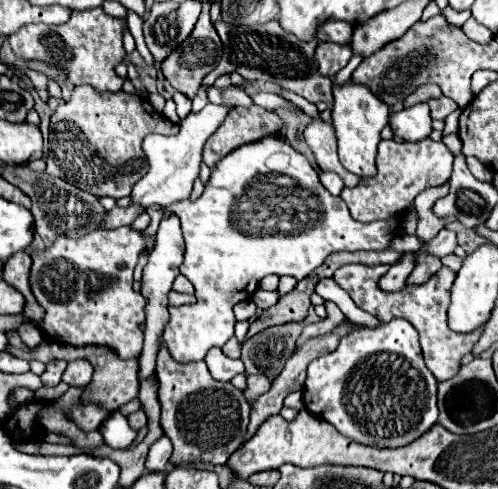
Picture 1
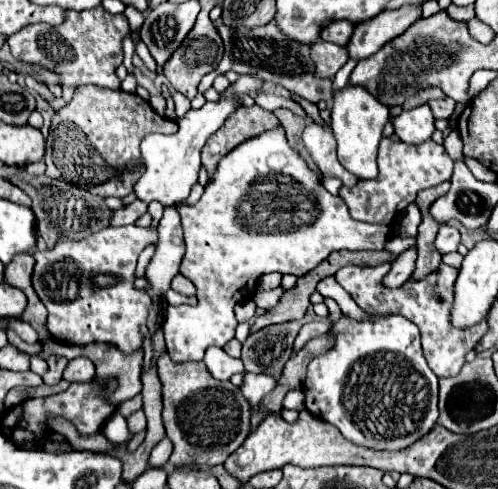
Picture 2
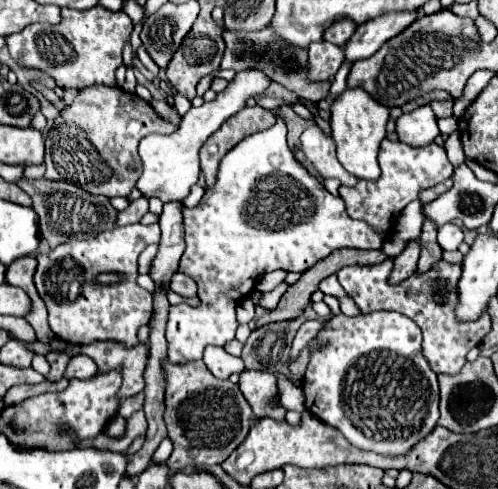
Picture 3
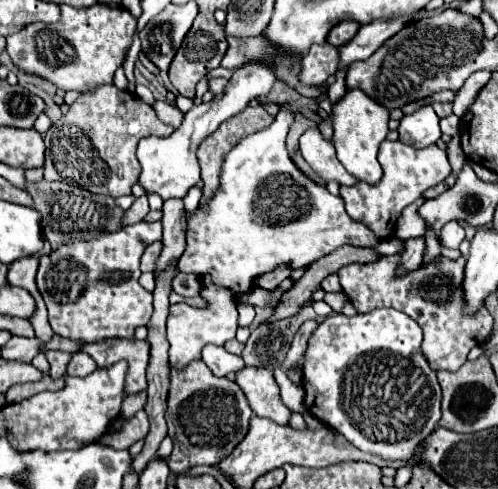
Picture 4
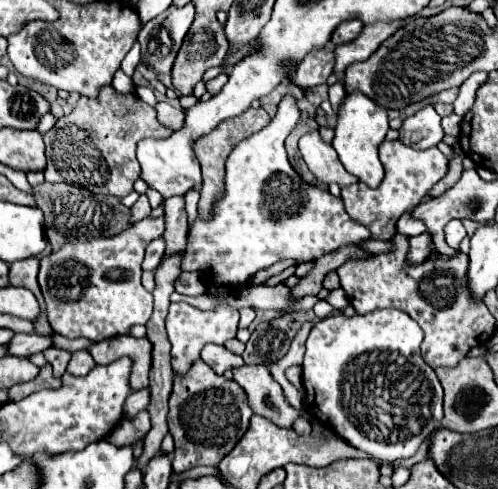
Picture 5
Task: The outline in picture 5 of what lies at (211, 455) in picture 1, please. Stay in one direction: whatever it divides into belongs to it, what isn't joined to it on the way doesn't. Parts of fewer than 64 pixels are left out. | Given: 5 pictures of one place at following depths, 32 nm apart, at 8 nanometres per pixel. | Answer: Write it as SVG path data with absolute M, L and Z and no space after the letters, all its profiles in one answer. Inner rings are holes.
M196 360L188 374L174 376L170 396L168 426L174 436L174 472L186 472L194 466L218 466L218 462L246 434L252 410L246 402L246 392L234 380L218 376L208 364Z

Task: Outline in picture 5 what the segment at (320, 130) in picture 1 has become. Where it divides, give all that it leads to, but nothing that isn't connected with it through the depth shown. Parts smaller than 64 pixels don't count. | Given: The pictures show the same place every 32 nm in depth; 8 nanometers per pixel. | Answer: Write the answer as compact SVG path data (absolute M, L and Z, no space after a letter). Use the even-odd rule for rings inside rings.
M310 132L300 138L300 154L320 186L328 186L328 184L348 186L358 182L356 176L352 176L342 168L336 150L330 144L322 142L318 132Z

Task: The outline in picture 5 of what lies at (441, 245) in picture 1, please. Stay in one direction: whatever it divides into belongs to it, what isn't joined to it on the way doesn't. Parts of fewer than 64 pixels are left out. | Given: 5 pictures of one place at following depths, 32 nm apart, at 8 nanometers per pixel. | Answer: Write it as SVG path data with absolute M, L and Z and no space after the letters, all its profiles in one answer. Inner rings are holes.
M452 220L452 222L448 222L448 226L444 228L444 232L446 232L446 242L448 242L452 248L458 248L460 242L462 242L462 238L466 236L466 230L464 230L462 220Z

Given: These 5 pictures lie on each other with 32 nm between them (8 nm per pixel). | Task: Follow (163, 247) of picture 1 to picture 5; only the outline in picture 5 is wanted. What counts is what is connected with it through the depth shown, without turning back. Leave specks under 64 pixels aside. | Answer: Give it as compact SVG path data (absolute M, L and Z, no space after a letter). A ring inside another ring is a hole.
M172 196L166 200L166 254L178 252L186 248L186 236L188 236L188 222L186 222L186 210L184 210L184 196Z

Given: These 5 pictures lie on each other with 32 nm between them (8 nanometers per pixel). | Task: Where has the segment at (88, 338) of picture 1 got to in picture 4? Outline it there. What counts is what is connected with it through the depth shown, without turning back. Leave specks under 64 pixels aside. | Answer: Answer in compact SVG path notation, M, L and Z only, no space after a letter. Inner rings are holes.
M138 222L124 226L120 232L102 236L88 242L64 244L48 256L40 256L38 268L38 290L48 306L48 320L56 334L70 340L100 342L106 338L134 338L134 328L148 324L152 316L152 294L140 286L140 258L144 248L162 238L162 222Z

